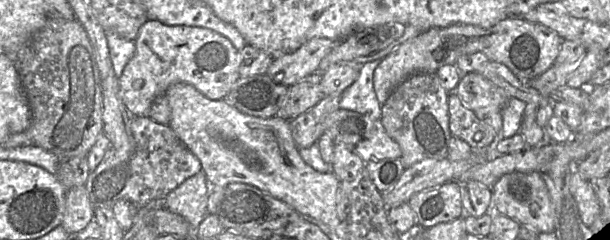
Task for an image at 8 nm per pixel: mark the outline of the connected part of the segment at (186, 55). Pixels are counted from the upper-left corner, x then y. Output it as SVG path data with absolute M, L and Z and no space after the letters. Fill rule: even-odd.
M147 20L134 42L135 53L118 78L122 100L133 116L148 117L153 100L164 95L172 84L187 83L211 100L222 100L240 77L239 50L208 28Z

